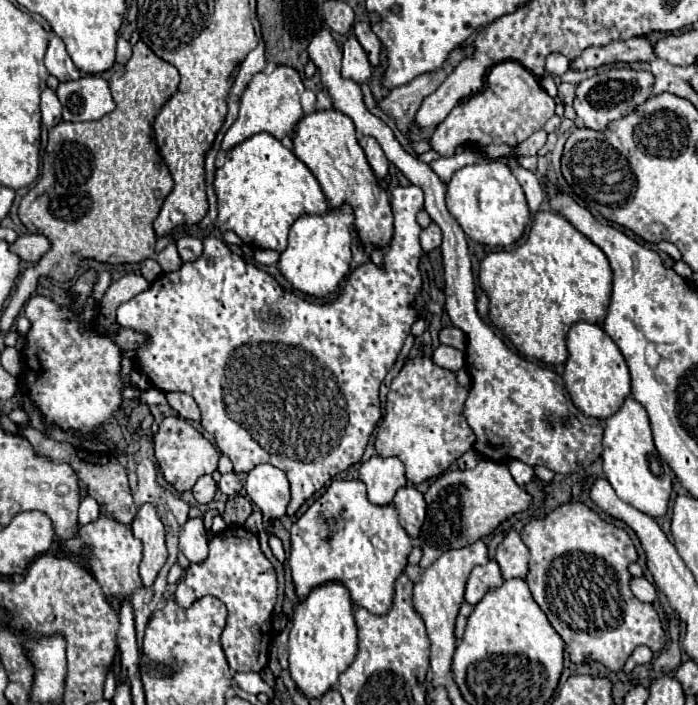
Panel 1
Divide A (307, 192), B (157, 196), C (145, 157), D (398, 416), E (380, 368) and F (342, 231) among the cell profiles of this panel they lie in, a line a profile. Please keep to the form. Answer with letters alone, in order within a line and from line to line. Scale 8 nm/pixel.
A
B C
D
E
F

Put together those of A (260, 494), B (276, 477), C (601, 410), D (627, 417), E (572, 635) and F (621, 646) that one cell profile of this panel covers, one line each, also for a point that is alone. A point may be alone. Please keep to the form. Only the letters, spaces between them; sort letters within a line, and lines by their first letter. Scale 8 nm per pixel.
A B
C
D
E F

